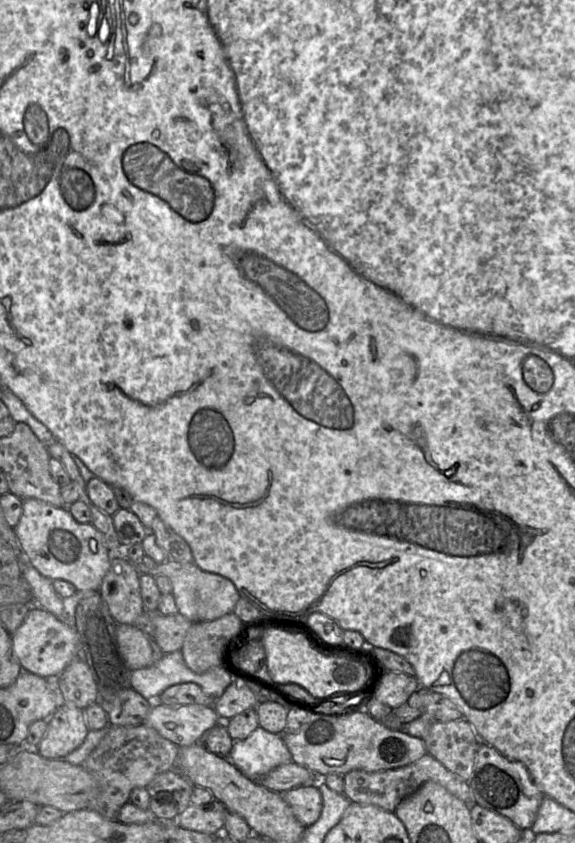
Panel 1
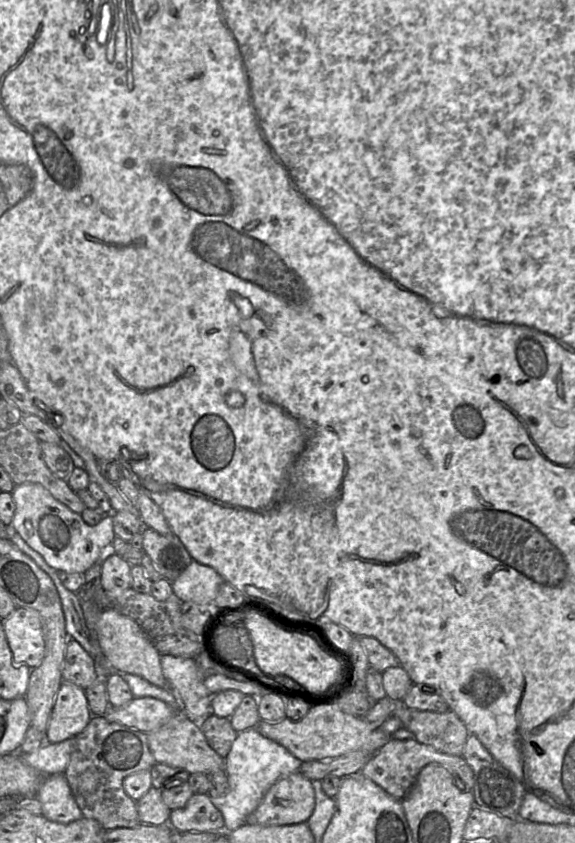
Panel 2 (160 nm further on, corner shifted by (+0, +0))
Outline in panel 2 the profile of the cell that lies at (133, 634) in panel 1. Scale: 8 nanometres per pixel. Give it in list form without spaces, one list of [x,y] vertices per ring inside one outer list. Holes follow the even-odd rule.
[[[105,609],[97,622],[97,635],[101,651],[111,670],[140,676],[161,688],[168,687],[161,668],[160,653],[134,620],[116,610]]]

